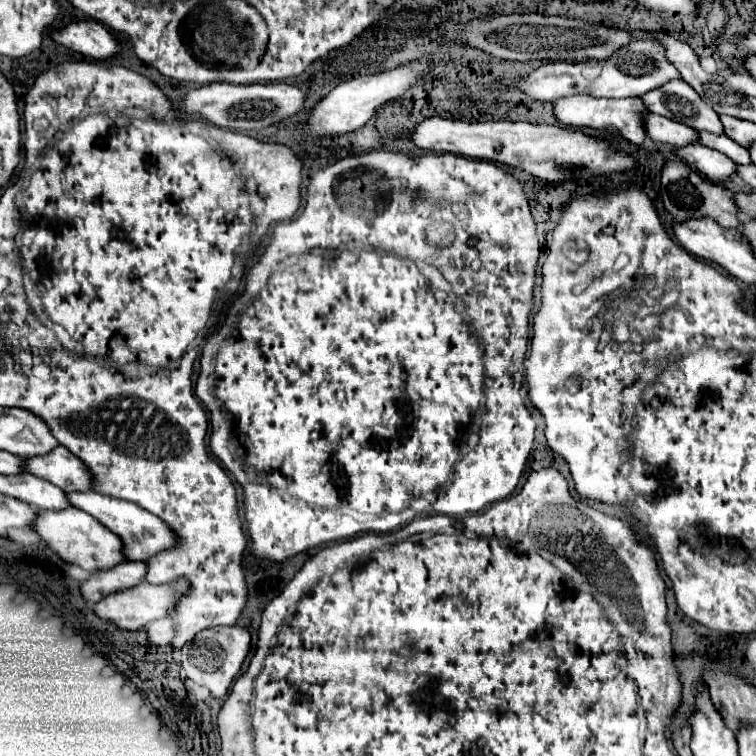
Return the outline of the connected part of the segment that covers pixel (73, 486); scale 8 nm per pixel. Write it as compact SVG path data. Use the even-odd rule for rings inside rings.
M57 446L57 450L51 450L45 456L27 458L27 472L49 480L67 494L93 488L93 472L65 446Z

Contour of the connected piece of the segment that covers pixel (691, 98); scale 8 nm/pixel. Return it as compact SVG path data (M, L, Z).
M683 80L667 82L665 86L651 90L651 94L641 96L641 100L645 100L645 106L651 112L661 114L673 122L681 122L699 132L725 134L719 114Z

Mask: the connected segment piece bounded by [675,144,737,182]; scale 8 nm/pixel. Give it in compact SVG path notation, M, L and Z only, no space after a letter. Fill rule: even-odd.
M693 144L693 146L679 148L675 152L677 152L677 158L685 160L689 166L693 166L693 170L701 172L711 182L725 182L737 174L737 164L733 160L725 158L725 154L711 150L707 146Z

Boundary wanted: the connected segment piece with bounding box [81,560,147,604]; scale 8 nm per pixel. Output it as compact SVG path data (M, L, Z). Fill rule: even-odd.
M129 560L123 562L121 566L115 566L113 570L93 574L89 580L81 584L81 594L89 604L97 604L101 598L107 598L109 594L145 582L145 576L147 576L147 564Z

